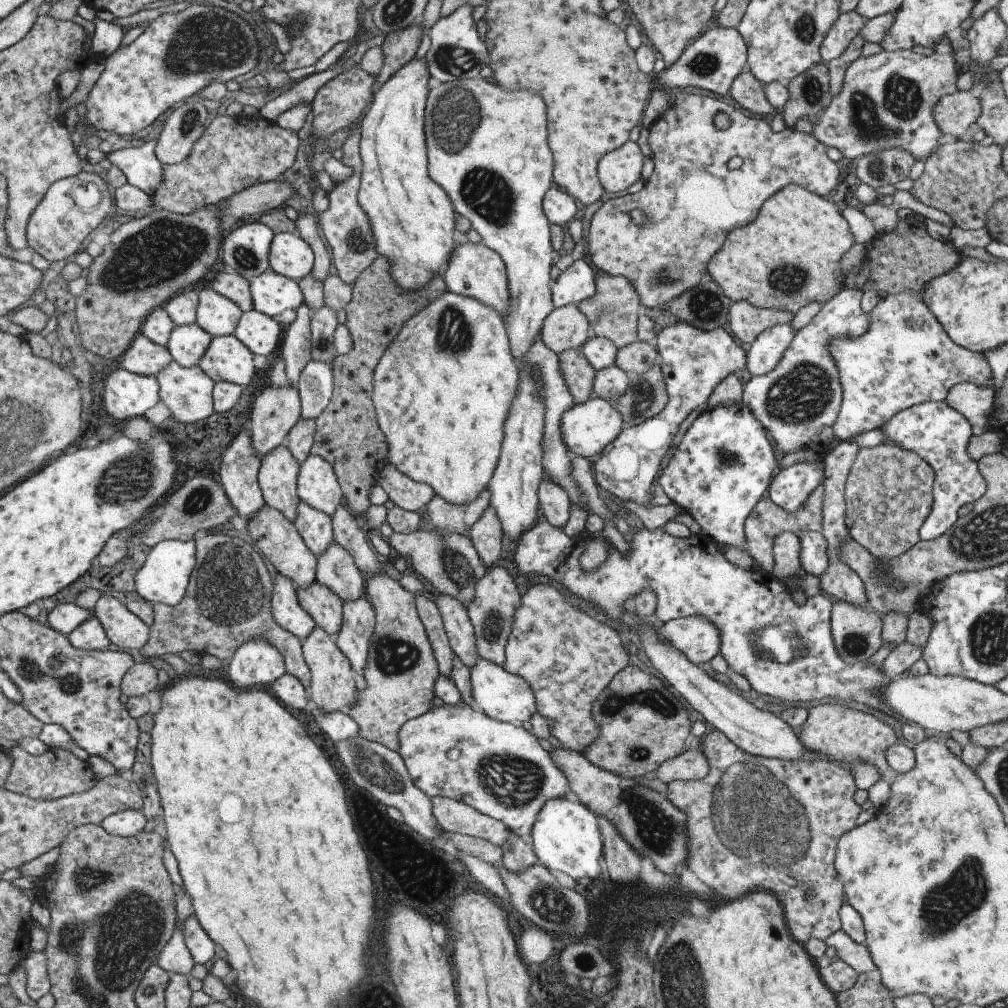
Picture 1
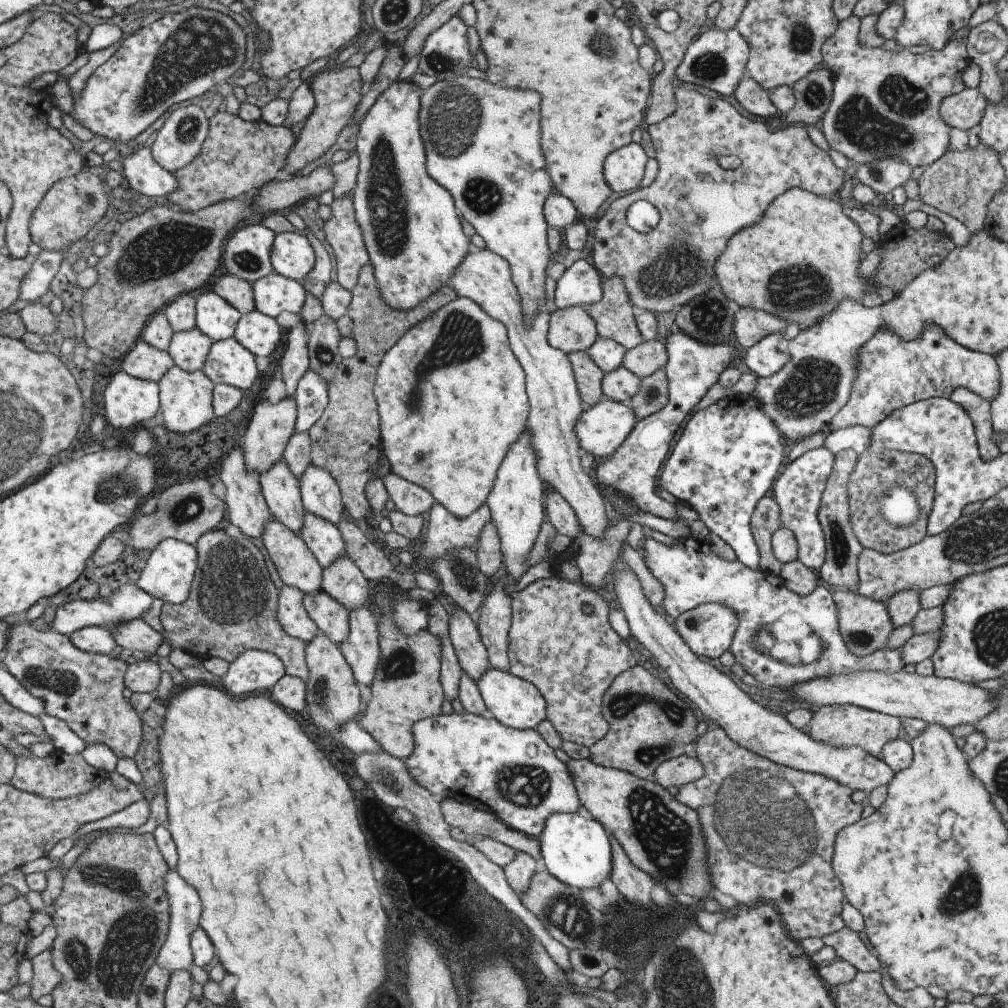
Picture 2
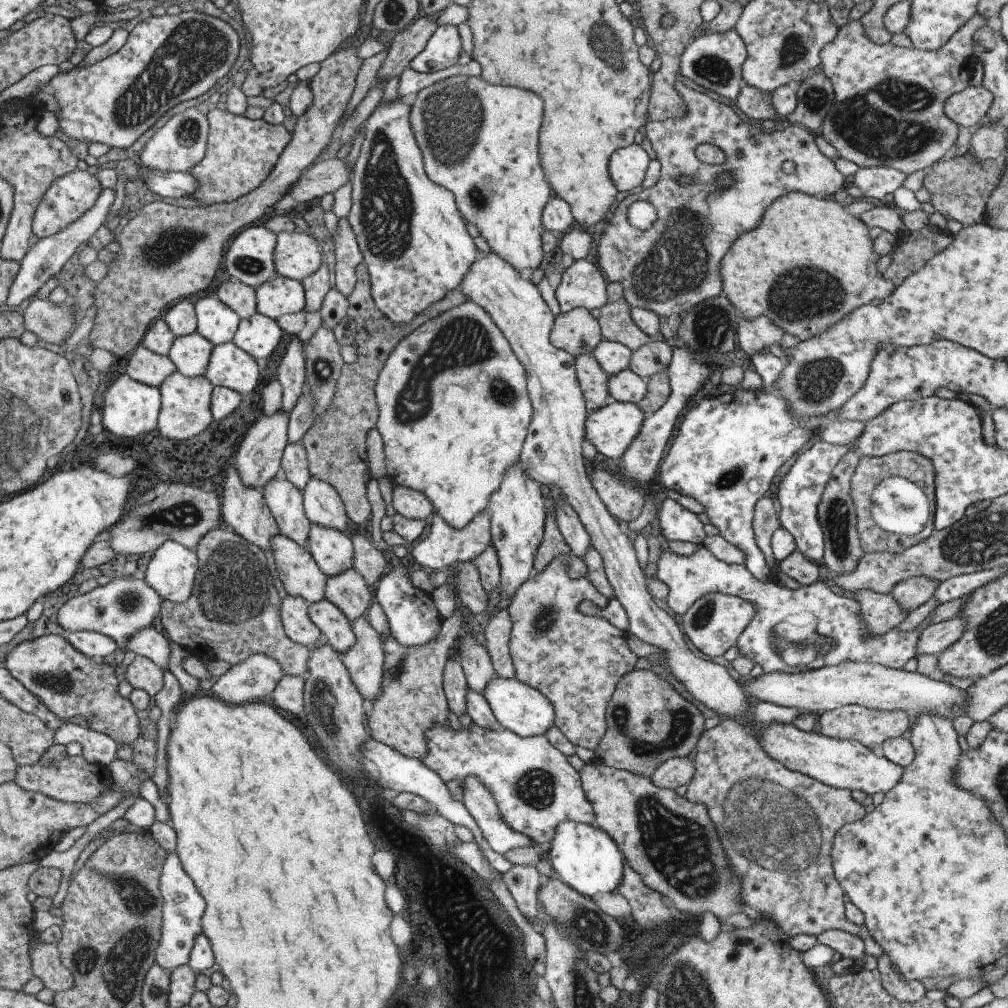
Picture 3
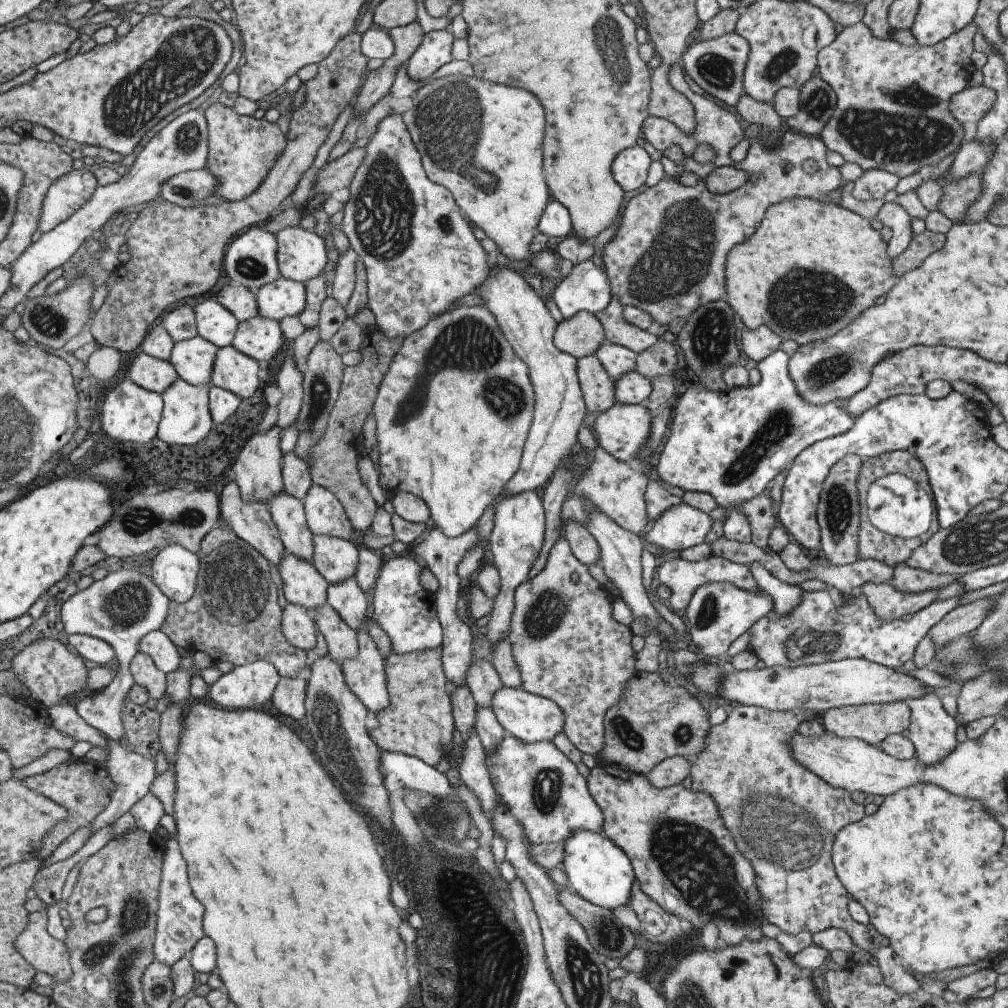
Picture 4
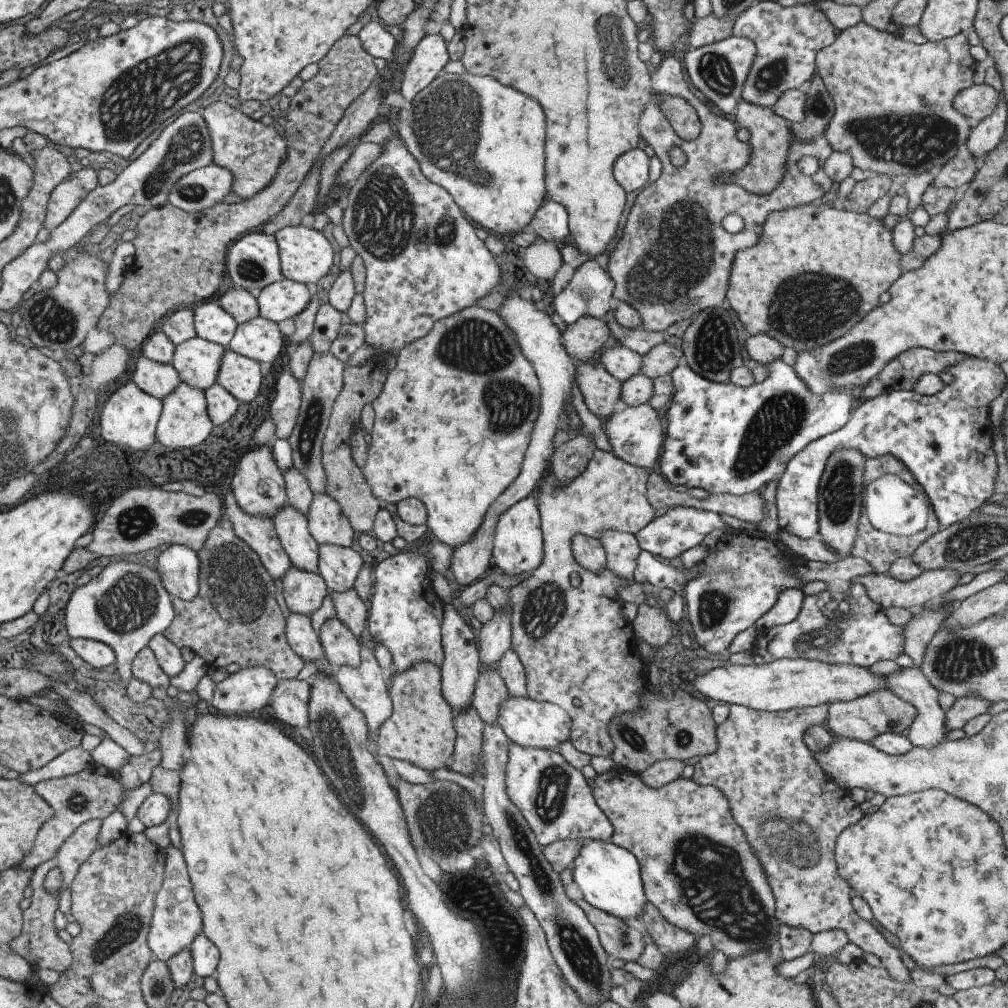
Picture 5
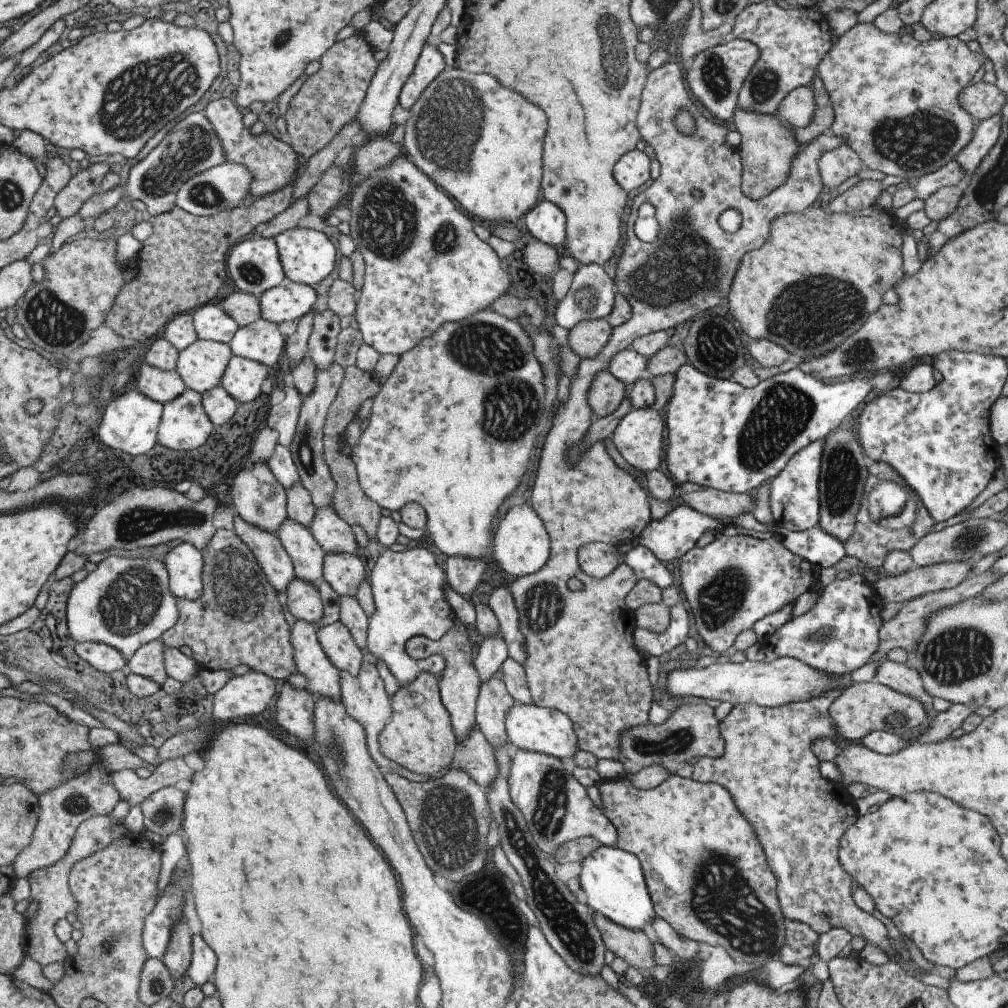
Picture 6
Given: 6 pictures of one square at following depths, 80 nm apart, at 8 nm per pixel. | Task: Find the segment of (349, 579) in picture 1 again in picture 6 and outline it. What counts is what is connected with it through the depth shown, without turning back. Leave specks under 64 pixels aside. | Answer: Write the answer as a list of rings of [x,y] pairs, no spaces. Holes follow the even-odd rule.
[[[340,596],[338,621],[348,628],[354,643],[365,652],[368,616],[355,597]]]

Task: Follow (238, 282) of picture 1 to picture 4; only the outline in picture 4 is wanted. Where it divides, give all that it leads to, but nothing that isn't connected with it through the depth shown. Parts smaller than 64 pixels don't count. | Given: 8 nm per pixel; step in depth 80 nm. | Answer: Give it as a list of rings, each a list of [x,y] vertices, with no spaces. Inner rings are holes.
[[[225,284],[217,294],[217,302],[227,310],[238,323],[258,315],[255,295],[239,284]]]

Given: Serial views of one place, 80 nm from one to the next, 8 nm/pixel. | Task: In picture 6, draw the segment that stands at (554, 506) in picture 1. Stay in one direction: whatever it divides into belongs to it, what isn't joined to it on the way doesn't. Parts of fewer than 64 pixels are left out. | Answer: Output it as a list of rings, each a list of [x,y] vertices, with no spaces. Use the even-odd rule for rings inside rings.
[[[598,542],[579,547],[576,559],[579,568],[596,579],[603,578],[621,563],[620,555],[613,546]]]

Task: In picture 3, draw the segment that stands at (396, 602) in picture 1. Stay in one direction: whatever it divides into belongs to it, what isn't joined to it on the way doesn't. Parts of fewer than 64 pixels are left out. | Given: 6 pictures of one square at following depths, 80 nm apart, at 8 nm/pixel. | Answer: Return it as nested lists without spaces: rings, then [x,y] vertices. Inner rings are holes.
[[[460,605],[452,613],[451,617],[441,622],[439,634],[435,640],[415,646],[401,646],[393,636],[387,636],[383,640],[383,666],[381,678],[381,692],[375,698],[373,708],[366,718],[368,736],[377,742],[399,752],[401,756],[421,760],[427,754],[423,732],[429,730],[433,724],[447,726],[449,711],[447,700],[443,693],[443,670],[447,661],[447,652],[451,642],[463,634],[463,613],[466,613]]]

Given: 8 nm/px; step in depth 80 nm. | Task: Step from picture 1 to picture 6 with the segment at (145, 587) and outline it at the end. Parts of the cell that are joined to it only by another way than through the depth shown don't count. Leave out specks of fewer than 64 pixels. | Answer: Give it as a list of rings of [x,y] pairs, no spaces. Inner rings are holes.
[[[178,543],[165,554],[163,566],[168,574],[168,589],[177,599],[197,600],[202,593],[202,554],[189,543]]]

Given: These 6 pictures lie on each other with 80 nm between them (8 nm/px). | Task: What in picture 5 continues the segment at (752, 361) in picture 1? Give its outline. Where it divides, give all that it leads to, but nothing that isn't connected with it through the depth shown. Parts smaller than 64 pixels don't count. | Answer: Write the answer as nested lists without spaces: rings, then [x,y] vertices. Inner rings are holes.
[[[781,359],[773,360],[771,364],[765,366],[767,375],[764,380],[759,383],[753,383],[748,387],[732,386],[729,382],[726,384],[713,383],[699,375],[693,373],[687,366],[677,366],[671,373],[672,384],[674,387],[674,394],[665,413],[662,415],[663,419],[663,440],[661,451],[659,452],[658,461],[655,463],[657,472],[669,481],[674,486],[684,486],[687,489],[700,488],[707,491],[708,494],[713,495],[746,495],[752,492],[760,492],[766,483],[780,475],[785,470],[786,464],[799,452],[805,448],[811,441],[817,440],[826,434],[839,430],[850,417],[851,412],[855,408],[855,400],[851,396],[851,390],[842,389],[841,391],[831,391],[822,395],[814,395],[804,382],[796,375],[796,372],[785,364]],[[788,588],[781,590],[777,594],[776,602],[771,606],[771,609],[753,624],[755,629],[758,633],[765,632],[777,625],[792,622],[797,617],[803,600],[804,595],[800,589]]]

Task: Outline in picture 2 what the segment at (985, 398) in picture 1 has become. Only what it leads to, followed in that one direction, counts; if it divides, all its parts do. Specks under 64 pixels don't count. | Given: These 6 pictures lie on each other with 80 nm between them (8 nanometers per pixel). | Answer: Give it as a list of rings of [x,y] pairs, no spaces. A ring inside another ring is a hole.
[[[965,387],[953,390],[948,399],[959,405],[971,419],[978,453],[982,460],[990,461],[994,459],[1000,452],[997,447],[992,446],[991,440],[989,440],[993,431],[990,421],[990,402],[978,397]]]

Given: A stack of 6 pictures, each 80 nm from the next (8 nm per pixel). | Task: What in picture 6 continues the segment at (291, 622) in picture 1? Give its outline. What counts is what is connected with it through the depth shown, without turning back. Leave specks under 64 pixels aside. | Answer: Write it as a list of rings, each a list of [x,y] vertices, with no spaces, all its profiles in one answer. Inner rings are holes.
[[[295,619],[290,629],[290,645],[296,672],[308,680],[305,689],[313,698],[341,702],[338,687],[339,670],[325,656],[314,626],[307,621]]]

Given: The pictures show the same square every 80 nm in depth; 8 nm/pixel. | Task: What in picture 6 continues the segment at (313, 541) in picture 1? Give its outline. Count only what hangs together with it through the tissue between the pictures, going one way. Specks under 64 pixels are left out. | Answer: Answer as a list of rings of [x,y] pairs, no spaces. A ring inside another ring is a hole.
[[[324,553],[322,579],[338,596],[356,595],[358,584],[364,580],[363,562],[349,553]]]

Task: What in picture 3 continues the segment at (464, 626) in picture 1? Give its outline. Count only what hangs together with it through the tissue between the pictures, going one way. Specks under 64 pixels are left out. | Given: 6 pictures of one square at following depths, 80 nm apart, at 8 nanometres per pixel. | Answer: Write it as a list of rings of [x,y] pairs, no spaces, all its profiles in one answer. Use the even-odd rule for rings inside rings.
[[[470,632],[458,636],[459,656],[458,662],[461,666],[467,689],[483,694],[485,684],[489,684],[496,677],[495,670],[491,665],[488,653],[483,646],[479,646]]]

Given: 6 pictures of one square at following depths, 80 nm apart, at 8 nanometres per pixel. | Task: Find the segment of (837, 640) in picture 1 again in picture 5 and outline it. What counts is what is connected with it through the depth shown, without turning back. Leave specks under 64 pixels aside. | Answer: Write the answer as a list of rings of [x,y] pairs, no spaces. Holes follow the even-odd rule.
[[[938,569],[933,571],[923,571],[922,574],[915,579],[902,581],[887,577],[883,573],[870,573],[862,575],[856,579],[856,582],[864,589],[866,596],[881,611],[887,608],[903,608],[910,613],[917,613],[923,606],[934,604],[941,595],[956,586],[959,575],[955,571],[947,571]]]

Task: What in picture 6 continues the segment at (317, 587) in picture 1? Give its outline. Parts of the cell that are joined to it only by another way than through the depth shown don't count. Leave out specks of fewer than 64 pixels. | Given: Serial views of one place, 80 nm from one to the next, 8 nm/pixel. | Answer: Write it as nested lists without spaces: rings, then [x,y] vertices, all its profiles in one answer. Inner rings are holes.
[[[335,621],[316,629],[316,635],[325,656],[336,669],[347,671],[351,676],[359,672],[366,653],[354,643],[348,628]]]

